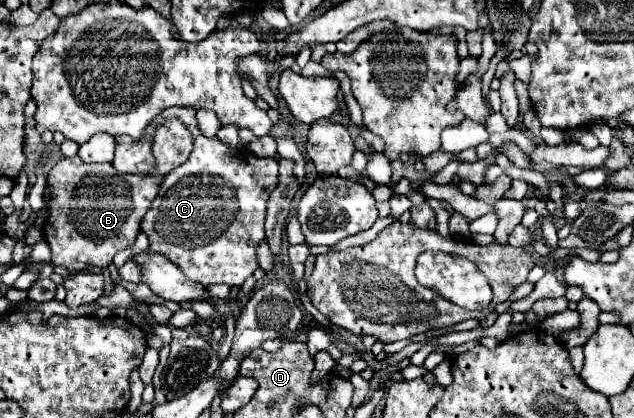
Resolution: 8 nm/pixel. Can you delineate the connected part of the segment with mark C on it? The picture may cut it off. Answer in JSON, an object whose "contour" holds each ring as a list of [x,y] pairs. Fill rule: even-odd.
{"contour":[[[202,133],[194,139],[194,151],[188,161],[176,167],[160,185],[160,193],[152,207],[142,219],[142,231],[150,239],[150,253],[158,253],[176,263],[186,277],[192,277],[204,285],[226,283],[240,287],[246,277],[258,269],[256,247],[264,241],[264,219],[266,203],[276,189],[278,163],[274,159],[254,157],[246,149],[232,149],[218,137],[204,137]]]}

